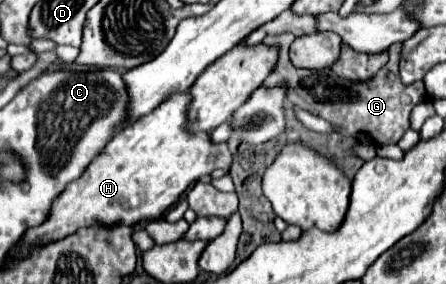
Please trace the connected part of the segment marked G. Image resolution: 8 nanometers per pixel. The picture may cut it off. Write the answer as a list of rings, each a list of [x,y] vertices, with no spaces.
[[[281,33],[279,37],[265,37],[265,45],[281,45],[281,57],[275,67],[275,71],[267,77],[265,85],[273,87],[279,83],[287,83],[287,101],[291,101],[295,107],[301,107],[313,115],[323,117],[329,121],[339,135],[355,137],[359,133],[369,135],[379,145],[397,143],[403,133],[409,129],[409,115],[413,107],[427,99],[425,85],[421,81],[413,85],[403,85],[399,79],[399,53],[401,43],[395,43],[389,47],[389,61],[387,65],[365,83],[347,83],[335,77],[333,71],[309,71],[309,69],[297,69],[291,65],[287,57],[287,33]]]

